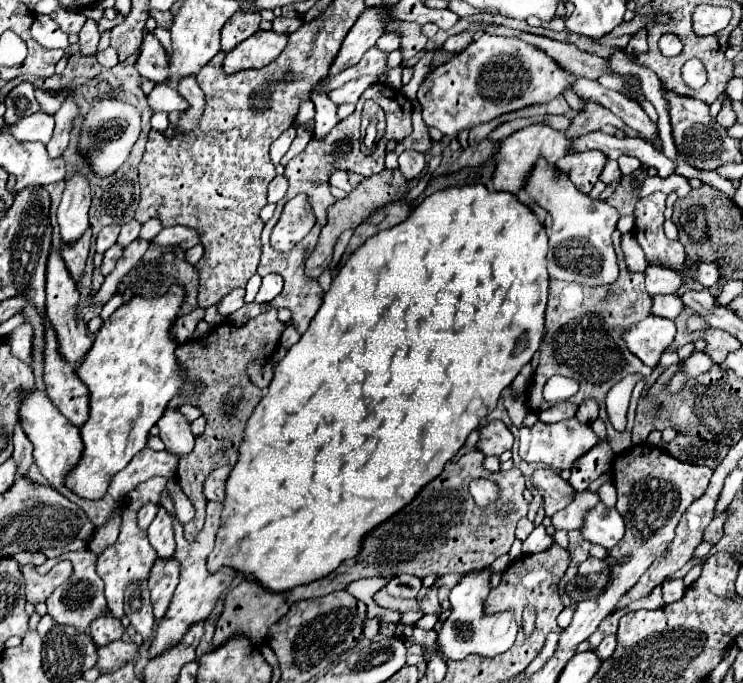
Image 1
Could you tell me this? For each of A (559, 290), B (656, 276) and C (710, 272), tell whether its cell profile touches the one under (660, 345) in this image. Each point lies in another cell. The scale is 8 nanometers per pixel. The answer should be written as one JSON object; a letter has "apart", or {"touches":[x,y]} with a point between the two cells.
{"A":{"touches":[627,346]},"B":"apart","C":"apart"}

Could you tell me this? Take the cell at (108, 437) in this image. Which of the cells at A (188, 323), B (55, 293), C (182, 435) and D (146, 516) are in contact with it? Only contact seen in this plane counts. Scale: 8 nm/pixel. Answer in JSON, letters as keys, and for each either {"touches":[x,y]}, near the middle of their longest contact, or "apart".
{"A":{"touches":[169,330]},"B":{"touches":[86,353]},"C":{"touches":[160,417]},"D":"apart"}

